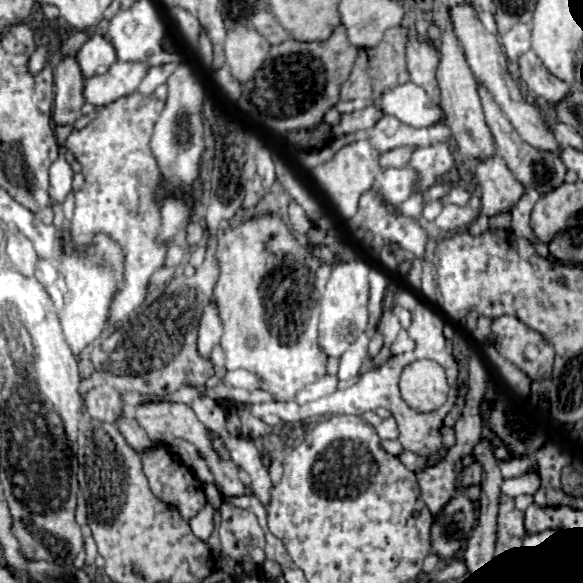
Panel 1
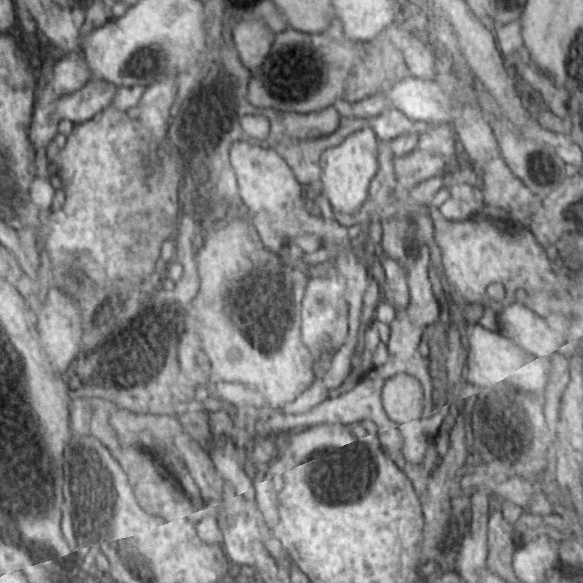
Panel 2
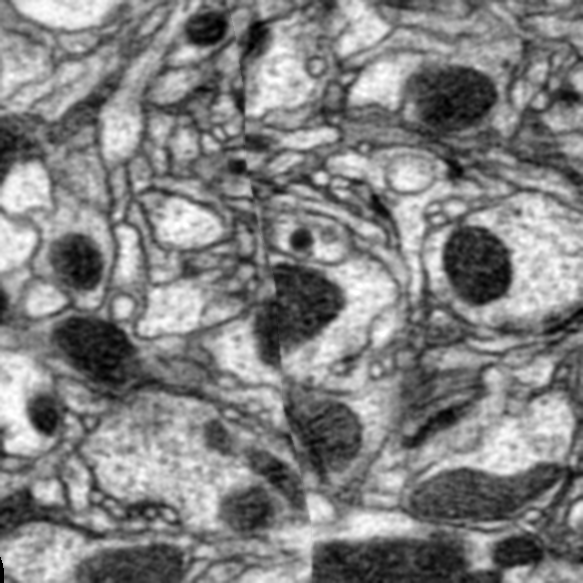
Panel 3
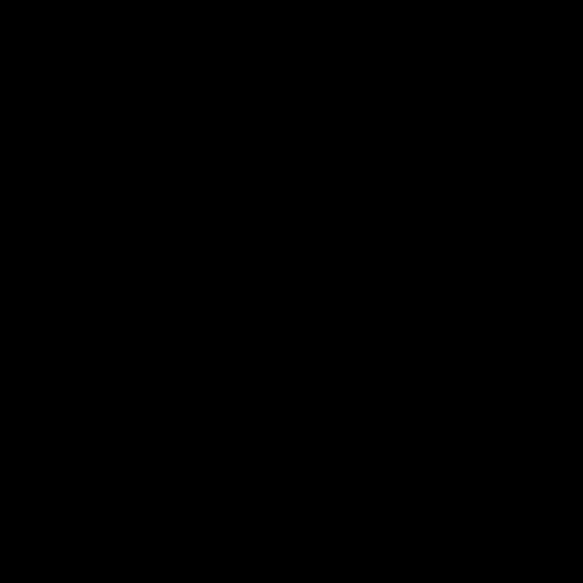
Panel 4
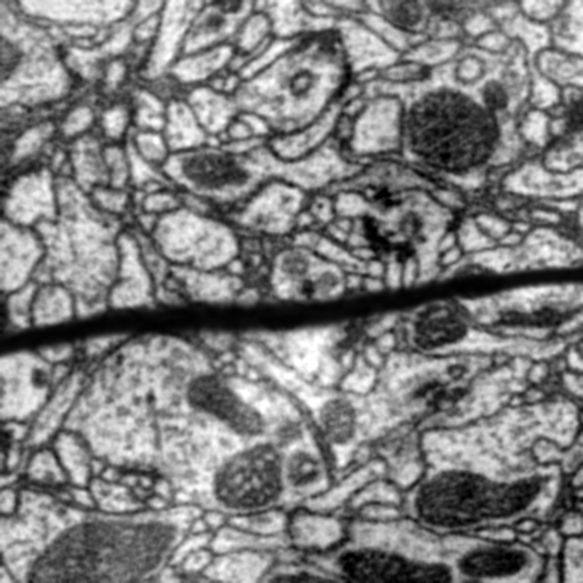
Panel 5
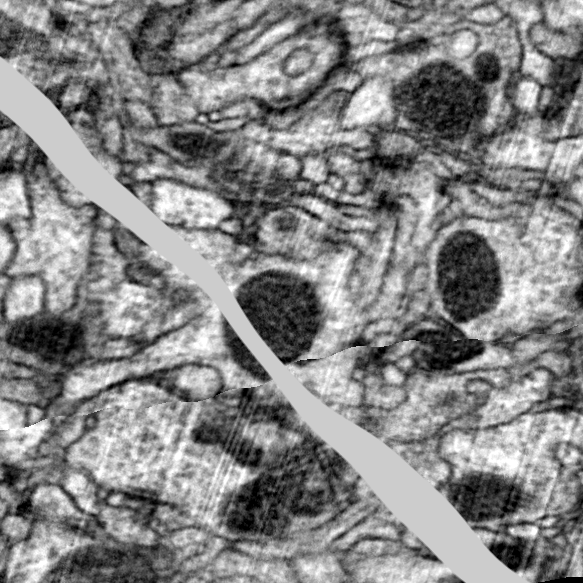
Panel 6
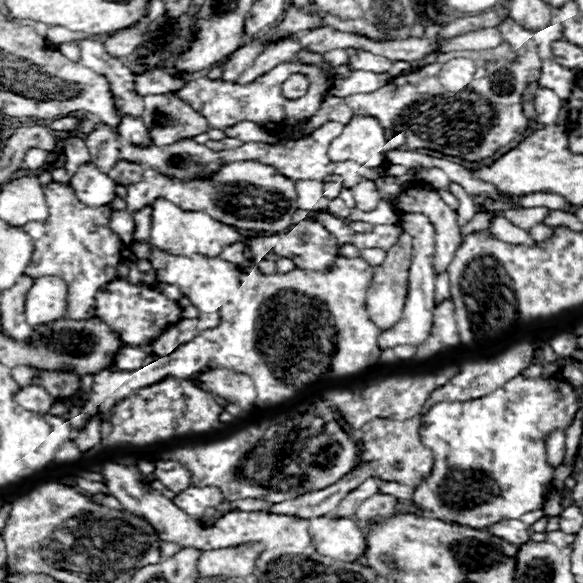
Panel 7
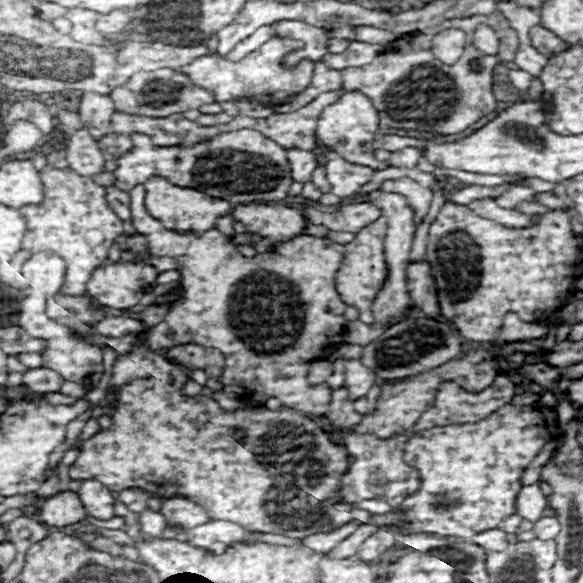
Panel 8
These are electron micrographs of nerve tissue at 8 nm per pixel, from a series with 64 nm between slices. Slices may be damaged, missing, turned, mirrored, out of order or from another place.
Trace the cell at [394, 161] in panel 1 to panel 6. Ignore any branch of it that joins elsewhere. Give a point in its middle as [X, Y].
[140, 116]

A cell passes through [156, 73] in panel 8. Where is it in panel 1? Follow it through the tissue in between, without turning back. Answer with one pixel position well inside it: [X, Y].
[394, 187]

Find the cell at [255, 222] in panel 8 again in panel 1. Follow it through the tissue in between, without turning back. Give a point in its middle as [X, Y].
[343, 317]

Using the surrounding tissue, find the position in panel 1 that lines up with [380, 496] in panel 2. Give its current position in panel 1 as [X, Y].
[381, 490]

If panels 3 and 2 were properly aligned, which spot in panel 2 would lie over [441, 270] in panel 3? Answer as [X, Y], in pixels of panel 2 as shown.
[311, 444]

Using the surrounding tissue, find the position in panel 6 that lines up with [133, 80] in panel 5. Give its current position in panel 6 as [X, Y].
[127, 59]

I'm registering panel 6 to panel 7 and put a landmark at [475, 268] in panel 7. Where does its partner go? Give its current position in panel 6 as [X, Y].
[456, 245]

